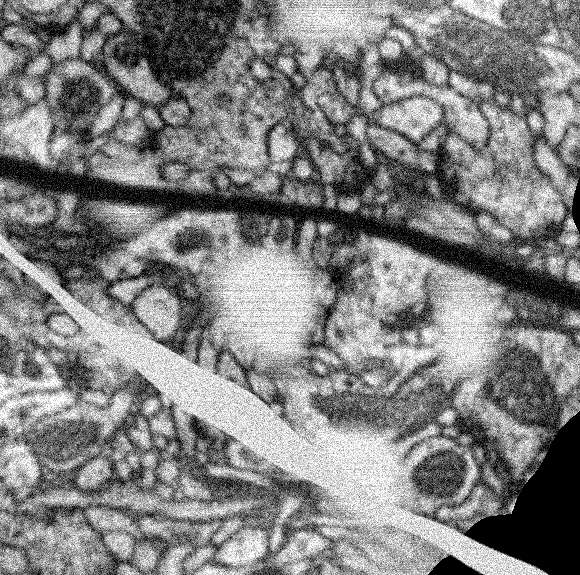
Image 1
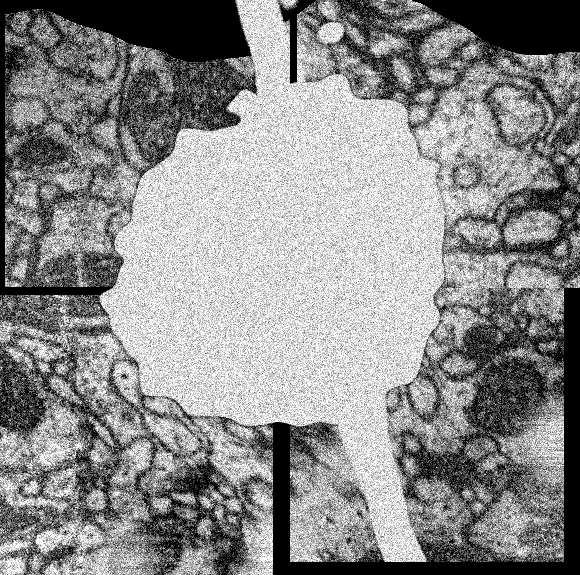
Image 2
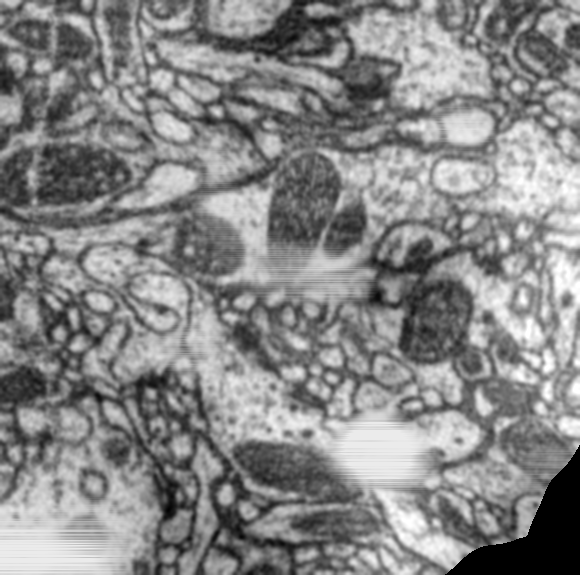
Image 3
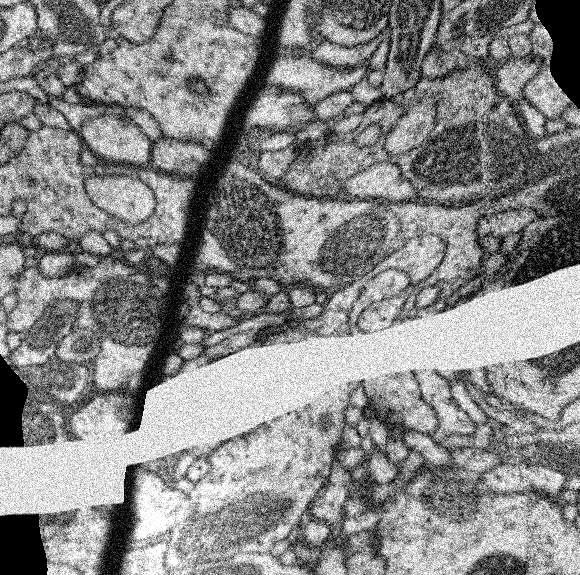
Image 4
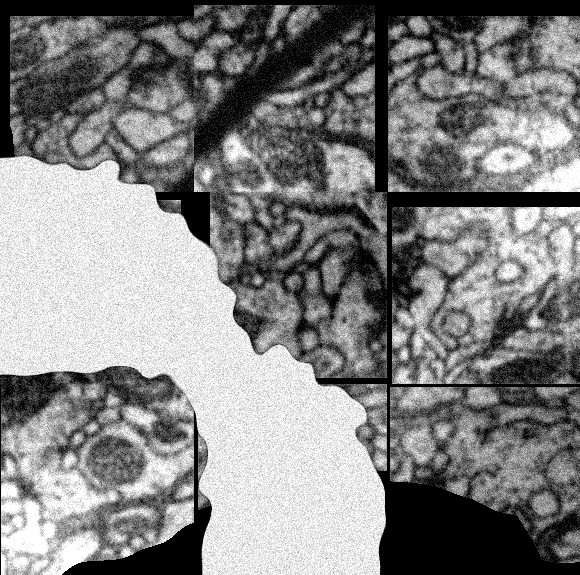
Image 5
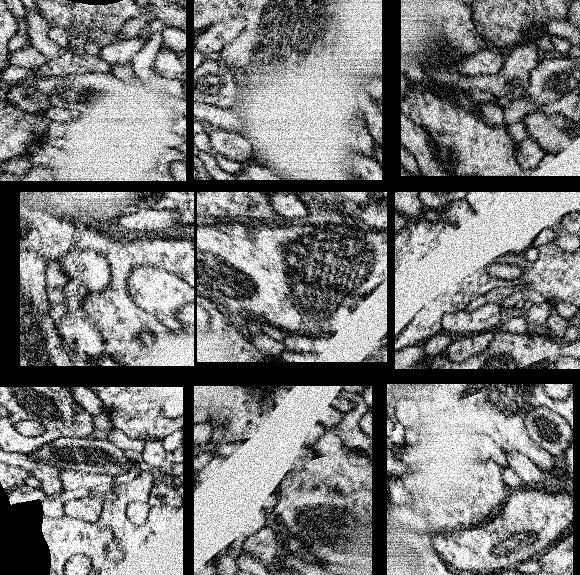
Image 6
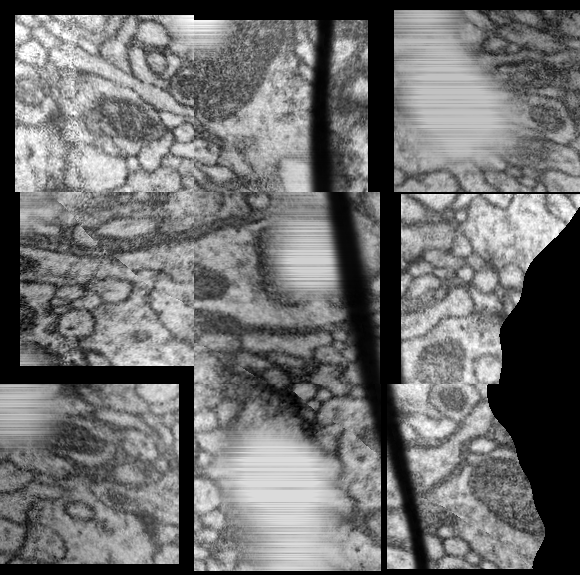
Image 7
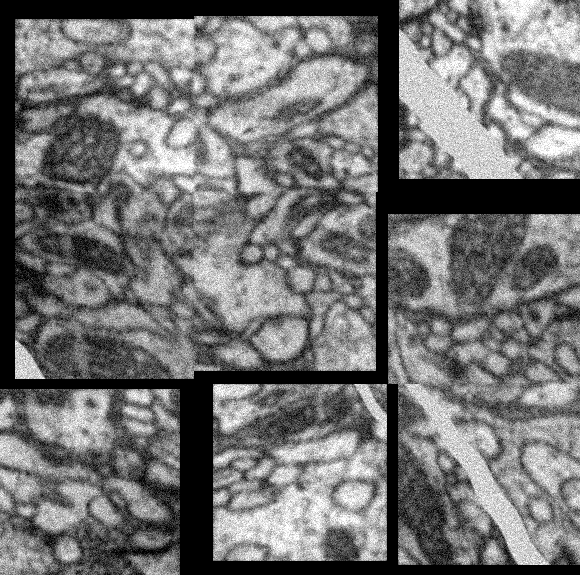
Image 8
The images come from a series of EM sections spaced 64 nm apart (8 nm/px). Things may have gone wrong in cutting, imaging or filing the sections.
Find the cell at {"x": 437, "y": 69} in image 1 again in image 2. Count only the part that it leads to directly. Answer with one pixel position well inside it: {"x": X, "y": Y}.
{"x": 572, "y": 174}

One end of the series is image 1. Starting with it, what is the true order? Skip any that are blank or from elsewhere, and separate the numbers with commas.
1, 5, 7, 6, 8, 3, 4, 2

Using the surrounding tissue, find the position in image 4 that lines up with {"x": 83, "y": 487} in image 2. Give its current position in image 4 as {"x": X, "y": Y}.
{"x": 503, "y": 427}

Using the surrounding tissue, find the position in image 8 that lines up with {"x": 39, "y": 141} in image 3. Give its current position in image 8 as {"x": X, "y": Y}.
{"x": 77, "y": 324}

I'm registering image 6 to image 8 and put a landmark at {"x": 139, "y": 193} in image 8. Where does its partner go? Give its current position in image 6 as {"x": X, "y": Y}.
{"x": 161, "y": 52}

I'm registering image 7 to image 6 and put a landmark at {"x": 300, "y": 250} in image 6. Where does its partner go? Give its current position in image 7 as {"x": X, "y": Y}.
{"x": 269, "y": 237}

